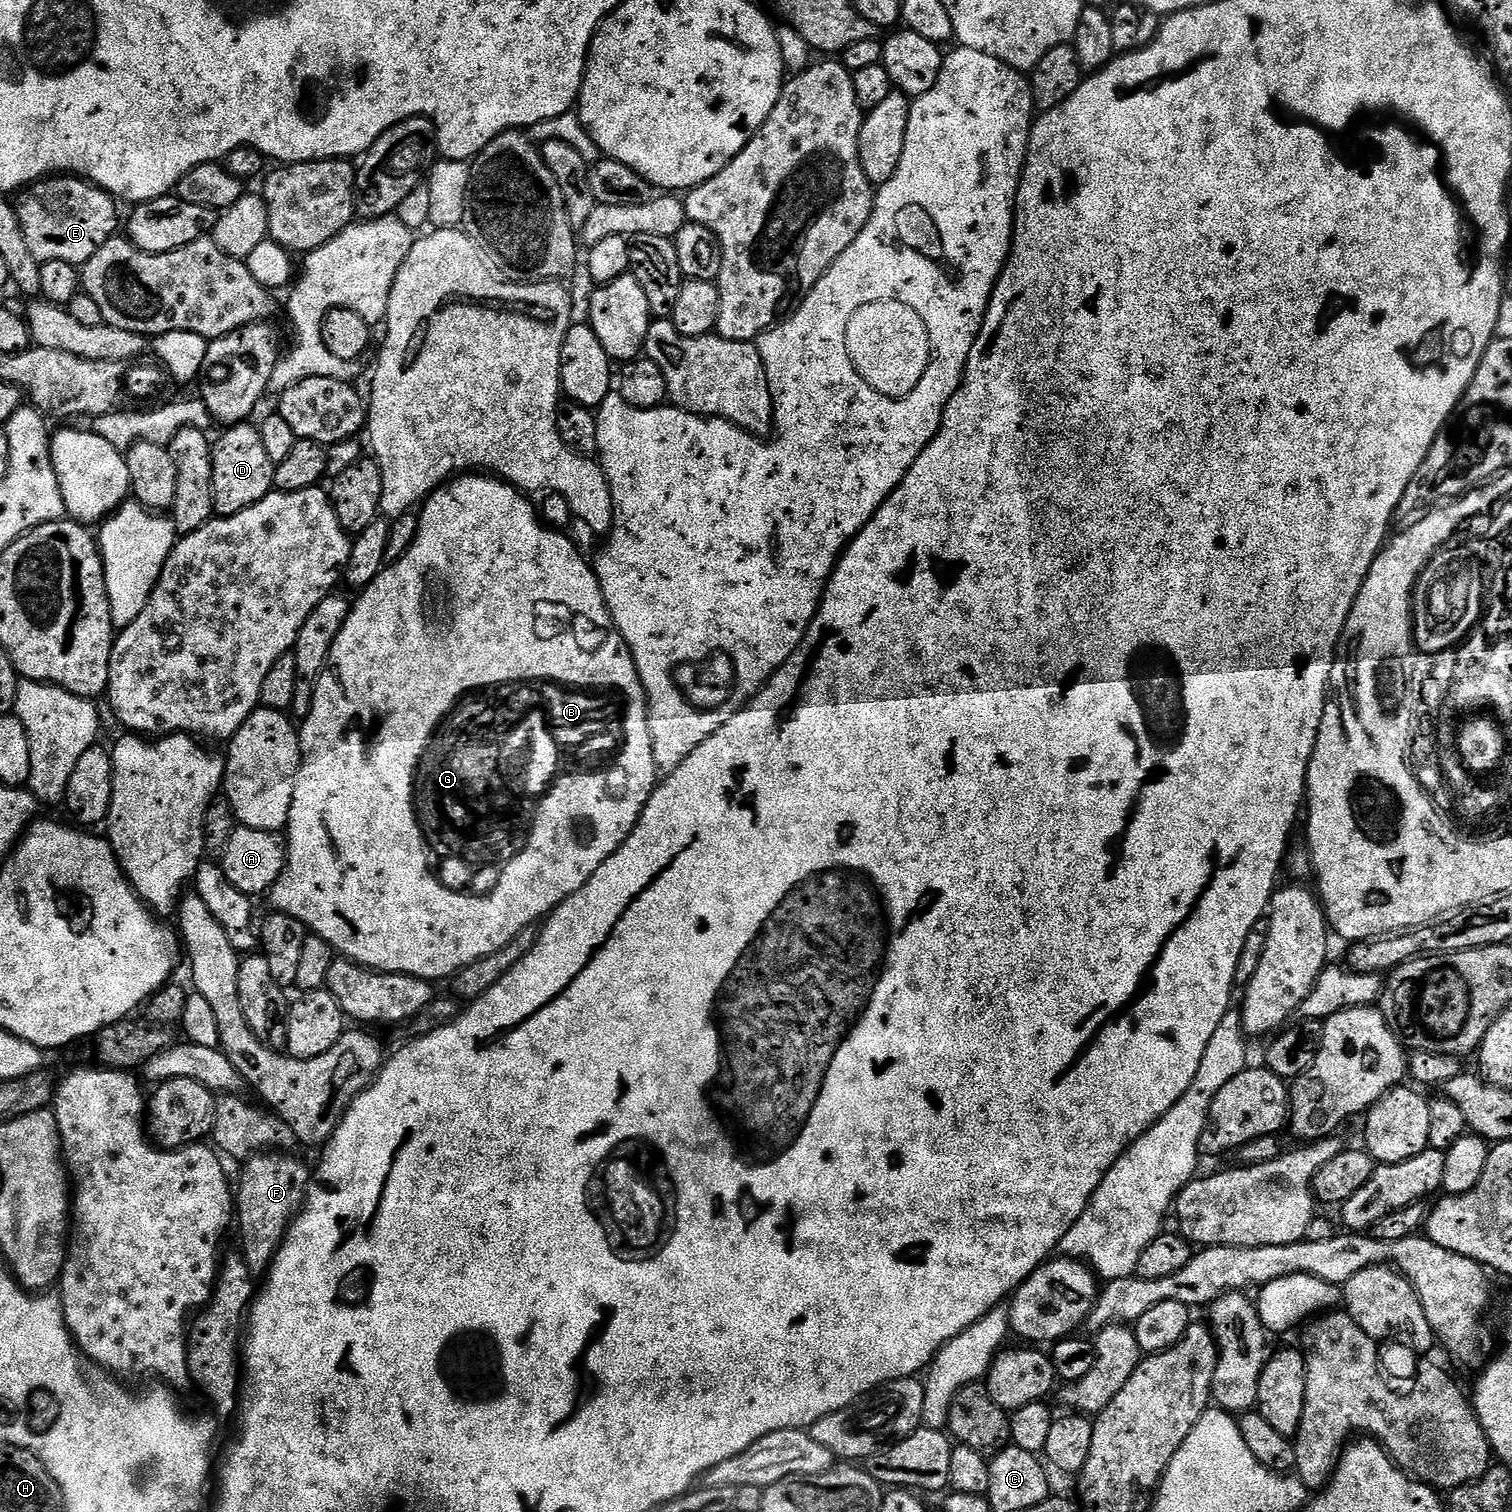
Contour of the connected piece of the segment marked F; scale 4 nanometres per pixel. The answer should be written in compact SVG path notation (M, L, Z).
M284 1150L261 1152L243 1165L240 1181L234 1184L234 1224L240 1227L240 1245L238 1251L243 1256L246 1266L253 1274L267 1273L268 1267L280 1248L280 1243L288 1233L292 1221L304 1207L304 1198L308 1195L310 1168L303 1164L298 1157Z

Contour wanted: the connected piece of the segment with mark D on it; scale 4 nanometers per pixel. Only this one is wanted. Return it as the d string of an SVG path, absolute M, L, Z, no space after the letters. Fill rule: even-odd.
M255 423L234 424L223 429L224 437L212 446L214 466L214 486L212 487L212 507L217 517L233 516L250 506L254 506L273 491L276 465L266 455L262 446L262 434Z

